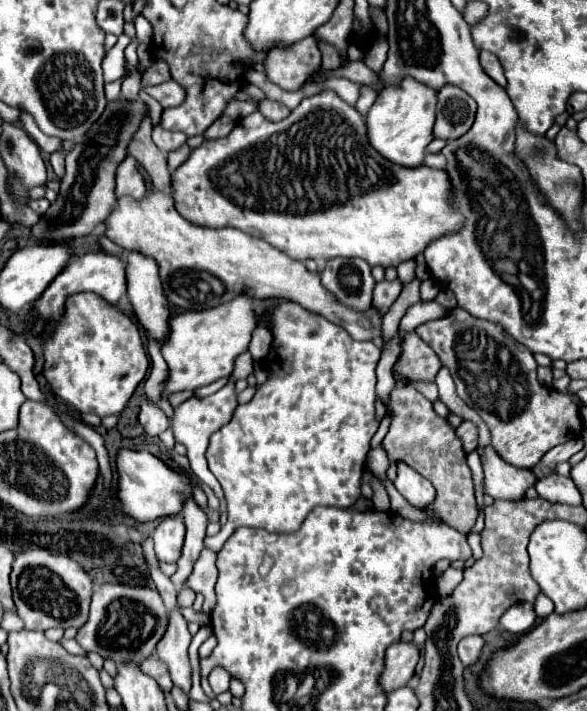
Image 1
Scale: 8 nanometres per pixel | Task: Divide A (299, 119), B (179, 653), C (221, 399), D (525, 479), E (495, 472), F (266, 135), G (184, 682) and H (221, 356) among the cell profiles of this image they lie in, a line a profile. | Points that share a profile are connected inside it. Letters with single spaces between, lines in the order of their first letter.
A F
B G
C
D E
H

